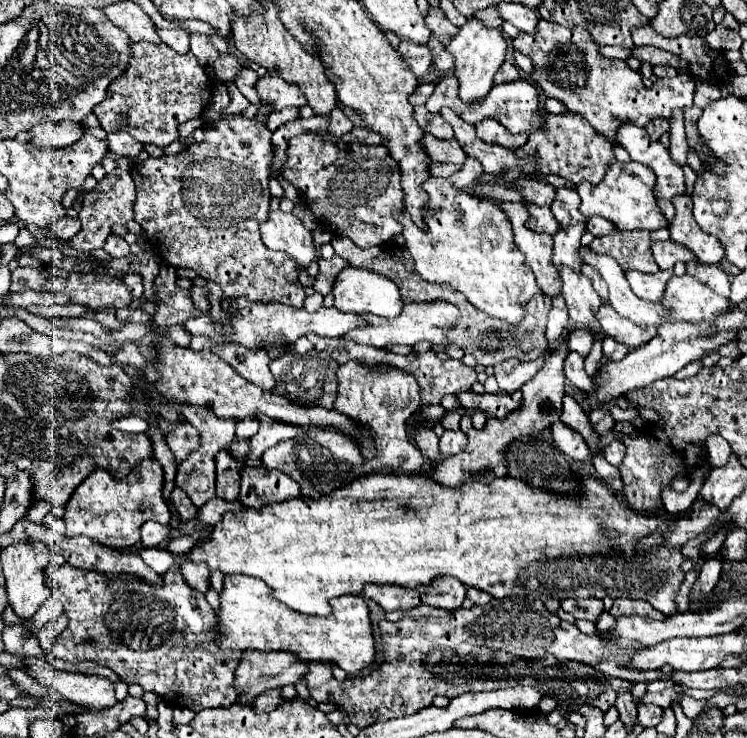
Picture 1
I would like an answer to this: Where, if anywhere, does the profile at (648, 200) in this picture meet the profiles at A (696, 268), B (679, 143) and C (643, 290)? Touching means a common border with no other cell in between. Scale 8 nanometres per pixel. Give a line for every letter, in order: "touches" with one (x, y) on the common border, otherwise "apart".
A: apart
B: apart
C: apart

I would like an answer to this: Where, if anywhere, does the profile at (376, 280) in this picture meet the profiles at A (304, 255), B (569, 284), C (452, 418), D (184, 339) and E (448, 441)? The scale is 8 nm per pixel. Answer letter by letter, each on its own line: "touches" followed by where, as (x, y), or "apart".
A: apart
B: apart
C: apart
D: apart
E: apart

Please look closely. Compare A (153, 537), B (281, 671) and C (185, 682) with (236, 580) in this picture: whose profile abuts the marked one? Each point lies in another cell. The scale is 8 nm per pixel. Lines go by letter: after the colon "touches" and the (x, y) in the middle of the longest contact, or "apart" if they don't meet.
A: apart
B: touches (279, 651)
C: touches (222, 637)

